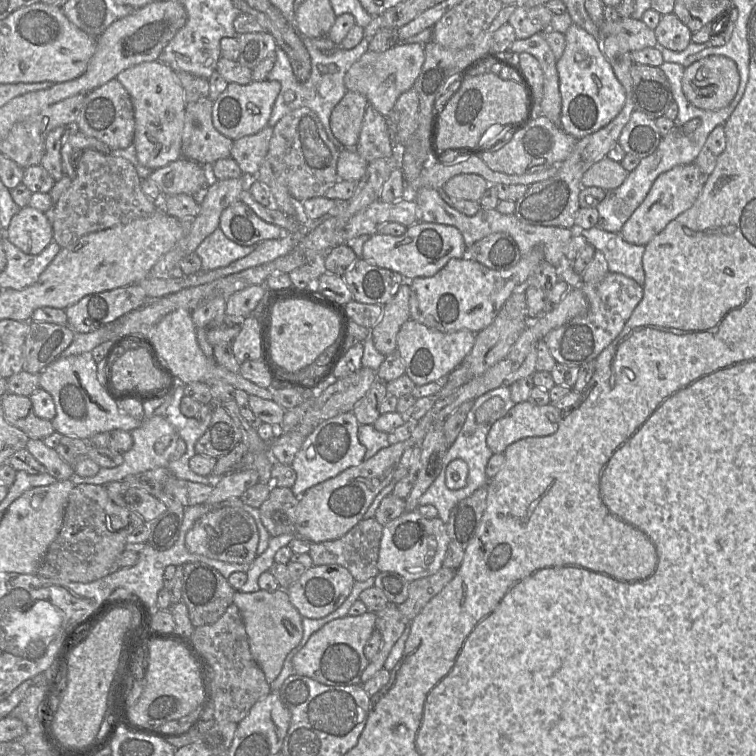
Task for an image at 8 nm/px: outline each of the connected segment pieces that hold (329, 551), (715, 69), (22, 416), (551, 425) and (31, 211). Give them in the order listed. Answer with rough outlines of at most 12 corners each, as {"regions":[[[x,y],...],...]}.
{"regions":[[[363,518],[339,539],[310,543],[314,565],[337,564],[355,581],[379,573],[384,526]],[[710,55],[684,69],[682,89],[703,110],[728,106],[736,63]],[[8,393],[1,406],[6,421],[30,439],[55,432],[36,416],[29,397]],[[516,403],[491,426],[495,454],[526,437],[554,434],[560,410]],[[26,206],[5,235],[25,254],[53,241],[46,212]]]}

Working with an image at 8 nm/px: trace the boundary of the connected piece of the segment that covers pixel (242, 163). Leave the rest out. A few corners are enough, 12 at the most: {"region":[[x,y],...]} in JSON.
{"region":[[273,127],[233,140],[231,158],[247,178],[266,159]]}

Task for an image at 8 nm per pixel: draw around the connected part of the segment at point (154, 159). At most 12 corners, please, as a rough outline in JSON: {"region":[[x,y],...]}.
{"region":[[156,60],[116,79],[133,104],[139,163],[180,159],[187,101]]}

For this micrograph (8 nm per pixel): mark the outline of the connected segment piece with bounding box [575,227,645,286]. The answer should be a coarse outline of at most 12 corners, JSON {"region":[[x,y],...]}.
{"region":[[596,227],[575,229],[609,272],[643,286],[645,246]]}

